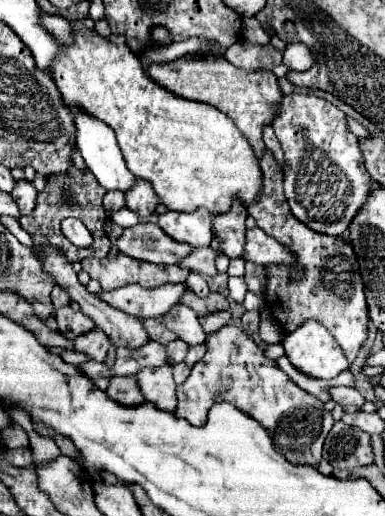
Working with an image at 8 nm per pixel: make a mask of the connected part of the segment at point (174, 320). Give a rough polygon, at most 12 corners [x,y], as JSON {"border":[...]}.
{"border":[[174,305],[164,325],[188,345],[204,345],[198,315]]}

